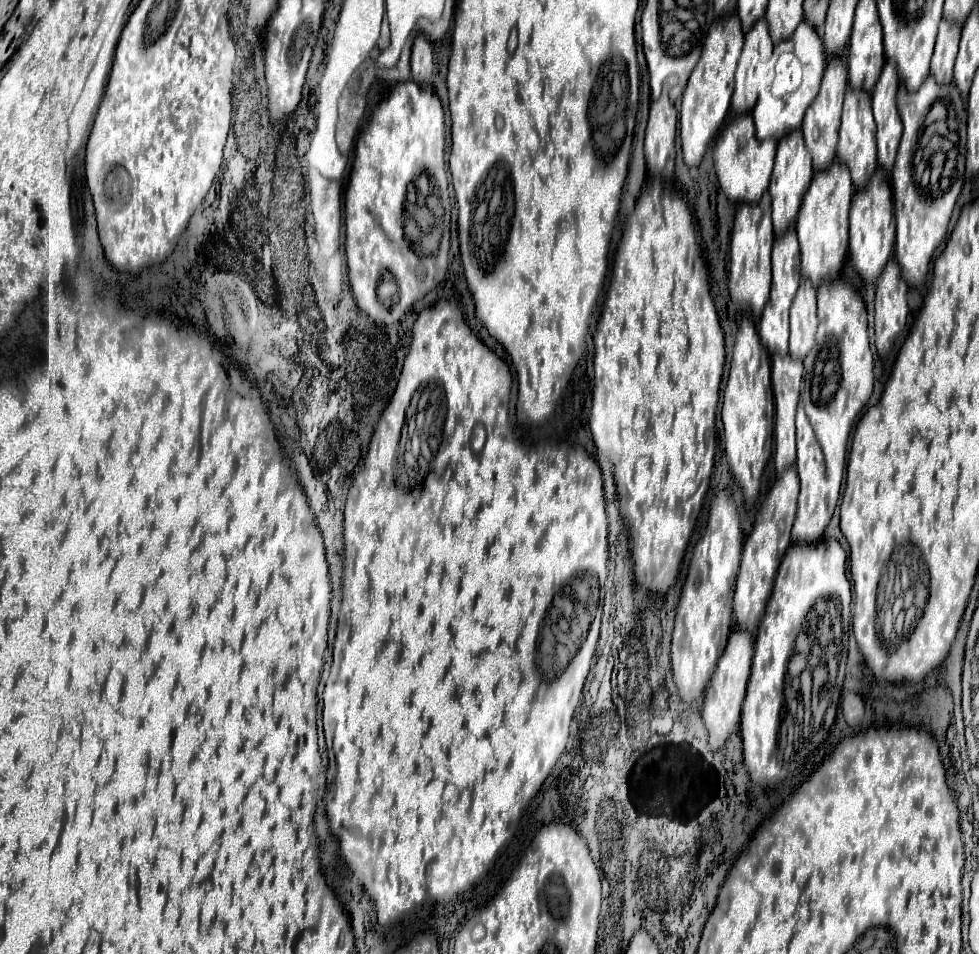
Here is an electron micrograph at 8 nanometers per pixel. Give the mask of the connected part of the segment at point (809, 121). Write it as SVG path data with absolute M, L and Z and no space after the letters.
M842 59L838 61L828 61L826 71L824 71L824 79L822 79L822 87L818 97L814 99L814 103L810 105L810 109L806 111L804 117L804 141L806 141L806 149L810 153L814 171L826 171L834 157L836 157L836 143L838 143L838 129L840 129L840 115L842 115L842 103L844 103L844 93L848 89L848 69L842 63Z

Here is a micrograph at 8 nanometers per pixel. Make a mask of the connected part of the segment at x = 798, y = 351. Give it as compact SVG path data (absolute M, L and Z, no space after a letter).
M802 281L798 287L794 305L790 309L790 355L804 359L814 347L818 329L816 317L816 289L810 281Z

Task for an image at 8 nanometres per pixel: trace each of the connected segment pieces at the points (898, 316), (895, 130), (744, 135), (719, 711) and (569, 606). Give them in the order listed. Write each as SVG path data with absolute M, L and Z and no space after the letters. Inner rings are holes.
M892 257L876 281L876 349L880 355L886 355L900 331L906 327L908 317L908 285L900 277L900 267Z
M886 61L882 75L872 91L872 109L876 119L876 141L878 141L878 165L886 171L892 171L900 137L902 137L902 119L896 105L898 75L892 61Z
M728 115L726 127L714 145L714 165L720 179L720 187L728 199L738 203L758 203L770 183L770 173L774 167L776 141L756 141L754 125L750 115L732 117Z
M734 631L730 635L730 641L728 641L728 647L726 647L724 655L718 661L718 669L714 671L710 687L706 689L702 719L704 719L704 725L708 729L708 739L710 739L710 749L712 751L724 749L728 737L738 731L742 703L744 703L746 685L748 685L748 677L750 677L752 653L754 653L754 637L750 633Z
M439 300L439 301L437 301L437 302L436 302L436 303L435 303L435 304L434 304L434 305L433 305L433 306L431 306L431 307L429 307L429 308L426 308L426 309L424 309L424 311L420 311L420 315L418 315L418 321L416 321L416 325L414 325L414 329L412 329L412 343L410 343L410 347L408 347L408 355L406 355L406 361L404 361L404 369L402 369L402 375L400 375L400 381L398 381L398 387L396 387L396 391L394 391L394 395L392 395L392 399L390 399L390 403L388 403L388 407L386 407L386 409L384 409L384 413L382 413L382 417L380 417L380 421L378 421L378 425L376 425L376 431L374 431L374 435L372 435L372 441L370 441L370 449L368 449L368 455L366 455L366 459L364 459L364 467L362 467L362 471L360 471L360 473L358 473L358 475L356 475L356 479L354 479L354 483L352 483L352 487L350 487L350 491L348 491L348 501L346 501L346 511L344 511L344 543L346 543L346 547L344 547L344 557L346 557L346 561L344 561L344 589L342 589L342 607L340 607L340 617L338 617L338 633L336 633L336 641L334 641L334 661L332 661L332 671L330 671L330 677L328 677L328 681L326 681L326 689L324 689L324 733L326 733L326 745L328 745L328 757L330 757L330 767L328 767L328 789L326 789L326 817L328 817L328 821L330 821L330 831L332 831L332 833L334 833L334 837L336 837L336 839L338 839L338 847L340 847L340 855L342 855L342 859L344 859L344 861L346 861L346 865L348 865L348 867L350 867L350 871L352 871L352 873L354 873L354 875L356 875L356 877L358 877L358 879L360 879L360 881L362 881L362 885L364 885L364 889L366 889L366 893L368 893L368 895L370 895L370 897L372 897L372 899L374 899L374 903L376 903L376 905L402 905L402 909L398 909L398 913L394 913L394 917L390 917L390 921L382 921L382 923L380 923L380 925L388 925L388 923L392 923L392 921L394 921L394 919L396 919L396 917L398 917L398 915L402 915L402 913L404 913L404 911L408 911L408 909L412 909L412 907L414 907L414 905L418 905L418 903L422 903L422 901L424 901L424 899L426 899L426 897L428 897L428 883L442 883L442 901L450 901L450 899L454 899L454 897L456 897L456 895L458 895L458 893L464 893L464 891L468 891L468 889L470 889L470 887L472 887L472 885L474 885L474 883L476 883L476 881L478 881L478 879L480 879L480 877L482 877L482 875L484 875L484 873L486 873L486 871L488 871L488 869L490 869L490 867L492 867L492 863L494 863L494 861L496 861L496 857L498 857L498 851L500 851L500 847L502 847L502 845L504 845L504 843L506 843L506 841L508 841L508 839L510 839L510 837L512 837L512 833L514 833L514 829L512 829L512 827L510 827L510 823L512 823L512 809L516 809L516 807L518 807L518 803L520 803L520 799L534 799L534 797L536 797L536 795L538 795L538 791L540 791L540 787L542 787L542 785L544 785L544 781L546 781L546 777L548 777L548 775L550 775L550 773L552 773L552 767L554 767L554 765L556 765L556 761L558 761L558 757L560 757L560 755L562 755L562 753L564 753L564 749L566 749L566 741L568 741L568 733L570 733L570 723L572 723L572 717L574 717L574 709L576 709L576 705L578 705L578 703L580 703L580 695L582 695L582 687L584 687L584 681L586 681L586 677L588 677L588 671L590 671L590 665L592 665L592 659L594 659L594 649L596 649L596 643L598 643L598 633L600 633L600 617L602 617L602 603L604 603L604 583L606 583L606 575L608 575L608 521L606 521L606 511L604 511L604 489L602 489L602 473L600 473L600 467L598 467L598 463L596 463L596 461L592 461L592 459L590 459L590 455L588 455L588 453L586 453L586 451L584 451L584 447L580 447L580 445L576 445L576 447L568 447L568 445L563 445L563 444L561 444L561 443L559 443L559 442L551 442L551 441L550 441L550 442L545 442L545 443L543 443L543 444L542 444L542 447L541 447L541 444L538 444L538 445L536 445L536 447L526 447L526 449L522 449L522 447L524 447L524 445L522 445L522 443L520 443L520 441L516 441L516 439L514 439L514 435L512 435L512 429L510 429L510 423L508 423L508 419L506 419L506 413L508 413L508 395L510 395L510 383L512 383L512 381L506 381L506 377L512 377L512 375L510 375L510 369L508 369L508 365L506 365L506 363L504 363L504 361L502 361L502 359L500 359L500 357L498 357L498 355L496 355L496 353L494 353L494 351L490 351L490 349L488 349L488 347L486 347L486 345L484 345L484 343L482 343L482 341L480 341L480 339L478 339L478 337L476 337L476 335L474 335L474 333L472 333L472 329L470 329L470 327L468 327L468 325L466 325L466 321L464 321L464 317L462 317L462 311L460 311L460 309L458 309L458 307L456 307L456 305L455 305L455 304L454 304L454 303L452 303L452 302L449 302L449 301L446 301L446 300ZM406 389L416 389L416 391L414 391L414 395L412 395L412 399L410 399L410 405L408 405L408 407L406 407ZM480 419L494 419L494 427L492 427L492 429L488 429L488 439L486 439L486 445L484 445L484 449L482 449L482 451L480 451L480 453L472 453L472 447L470 447L470 437L472 437L472 429L474 429L474 425L476 425L476 423L478 423L478 421L480 421ZM506 595L508 595L508 599L510 599L510 595L516 595L516 599L518 599L518 597L520 597L520 601L522 601L522 603L508 603L508 601L506 601ZM598 603L600 603L600 617L594 617L594 605L598 605ZM546 639L548 639L548 641L550 641L550 639L554 639L554 645L556 645L556 647L554 647L554 653L556 653L556 655L550 655L550 657L548 657L548 661L550 661L550 665L556 665L556 667L558 667L558 665L564 665L564 667L568 667L568 669L566 669L566 671L564 671L564 673L562 673L562 675L560 675L560 677L558 677L558 679L554 679L554 681L552 681L552 683L542 683L542 679L540 679L540 675L538 675L538 669L536 669L536 665L534 665L534 653L536 653L536 641L538 641L538 647L540 647L540 643L542 643L542 641L546 641Z

